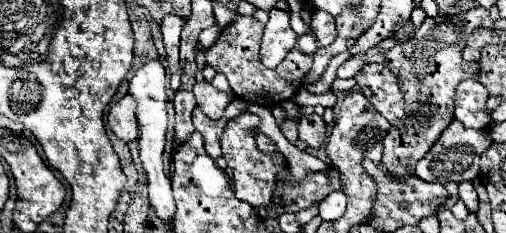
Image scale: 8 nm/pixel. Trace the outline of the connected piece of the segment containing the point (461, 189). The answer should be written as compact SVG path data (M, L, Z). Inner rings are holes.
M462 181L458 185L458 197L466 203L468 211L476 211L478 209L478 195L476 195L476 189L470 181Z

